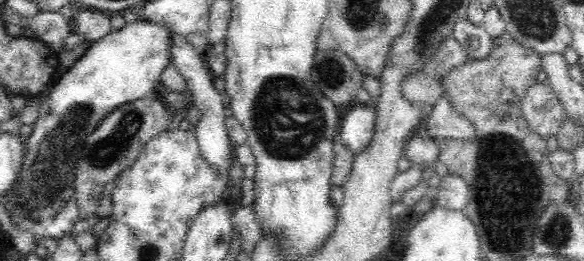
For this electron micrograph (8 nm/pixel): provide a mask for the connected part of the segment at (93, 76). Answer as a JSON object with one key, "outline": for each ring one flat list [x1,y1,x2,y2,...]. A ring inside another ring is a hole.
{"outline":[[137,20,126,24,120,29,112,30,107,36,91,42,75,64,66,71,61,78,55,80,49,97,43,100,37,115,37,122,33,124,33,132,25,142,22,167,16,186,17,195,21,197,21,211,28,218,36,222,50,220,57,215,66,203,74,198,75,164,80,154,80,146,106,118,107,114,119,108,120,105,140,100,148,96,153,97,159,91,160,77,171,66,170,29,161,24,145,20]]}

